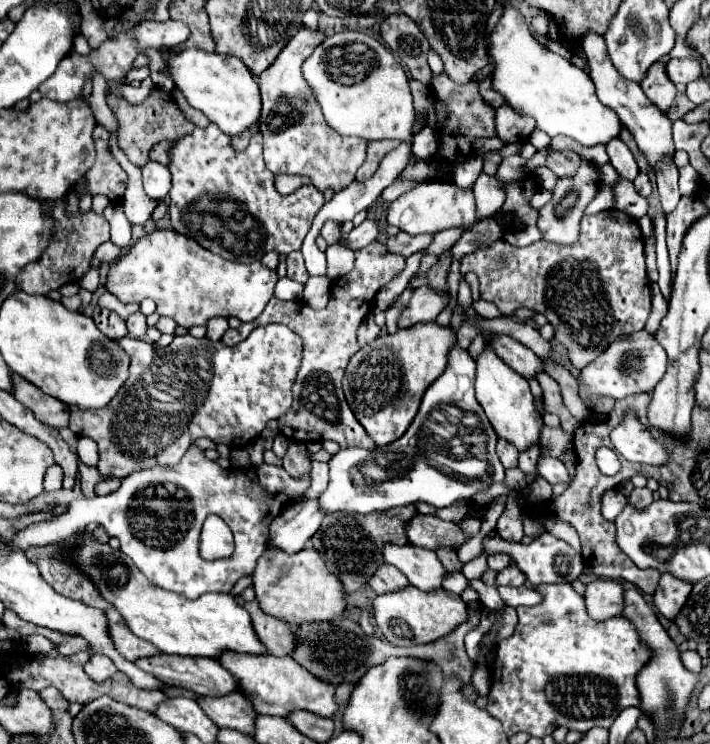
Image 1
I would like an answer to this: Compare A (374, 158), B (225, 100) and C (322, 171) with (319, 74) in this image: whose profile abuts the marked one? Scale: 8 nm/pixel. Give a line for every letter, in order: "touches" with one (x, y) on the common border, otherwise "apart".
A: touches (386, 139)
B: apart
C: touches (318, 103)

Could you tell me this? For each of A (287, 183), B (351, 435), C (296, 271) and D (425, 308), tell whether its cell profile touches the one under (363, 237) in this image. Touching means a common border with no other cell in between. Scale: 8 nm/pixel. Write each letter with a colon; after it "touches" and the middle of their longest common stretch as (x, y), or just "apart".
A: apart
B: touches (366, 245)
C: apart
D: apart

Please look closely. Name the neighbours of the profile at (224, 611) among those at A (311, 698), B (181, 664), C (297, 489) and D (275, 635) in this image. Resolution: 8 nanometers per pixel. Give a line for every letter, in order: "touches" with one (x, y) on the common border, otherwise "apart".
A: touches (239, 653)
B: touches (187, 655)
C: touches (168, 589)
D: touches (254, 630)

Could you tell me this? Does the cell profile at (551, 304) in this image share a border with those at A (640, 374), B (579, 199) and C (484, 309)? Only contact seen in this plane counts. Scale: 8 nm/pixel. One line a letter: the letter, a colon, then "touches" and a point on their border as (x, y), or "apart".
A: touches (609, 345)
B: touches (569, 244)
C: touches (492, 302)

